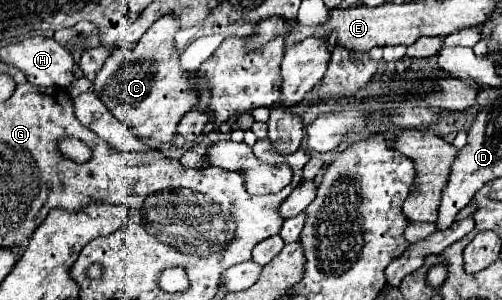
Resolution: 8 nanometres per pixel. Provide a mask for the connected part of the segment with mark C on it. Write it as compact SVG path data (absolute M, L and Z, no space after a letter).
M172 17L158 19L134 49L116 49L116 53L110 53L94 79L94 93L100 101L140 139L172 141L178 121L196 105L196 85L188 81L172 45L176 29L178 23Z

